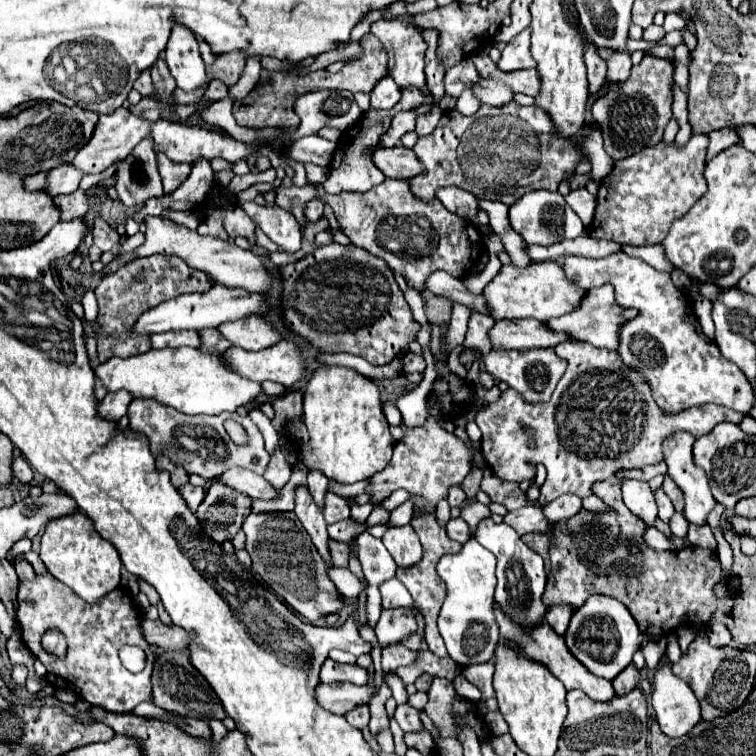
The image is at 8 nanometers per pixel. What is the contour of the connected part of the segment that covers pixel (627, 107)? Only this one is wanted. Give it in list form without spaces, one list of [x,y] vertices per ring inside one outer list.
[[[645,55],[639,65],[633,65],[625,83],[607,83],[603,87],[603,95],[595,99],[591,113],[603,131],[605,151],[611,159],[625,159],[643,147],[651,147],[661,141],[665,125],[671,119],[673,75],[675,67],[669,59],[651,59]]]

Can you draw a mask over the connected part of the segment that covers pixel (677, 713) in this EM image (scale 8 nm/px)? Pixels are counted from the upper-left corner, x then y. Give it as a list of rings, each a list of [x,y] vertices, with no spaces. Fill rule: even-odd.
[[[663,663],[655,671],[651,699],[660,728],[669,737],[683,737],[701,721],[697,697],[673,673],[671,663]]]

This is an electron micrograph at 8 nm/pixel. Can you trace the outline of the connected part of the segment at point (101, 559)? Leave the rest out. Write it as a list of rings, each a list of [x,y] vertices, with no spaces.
[[[73,513],[51,521],[41,537],[39,557],[53,577],[65,583],[77,597],[85,599],[87,603],[97,603],[121,583],[121,559],[117,549],[99,535],[95,523],[83,513]]]

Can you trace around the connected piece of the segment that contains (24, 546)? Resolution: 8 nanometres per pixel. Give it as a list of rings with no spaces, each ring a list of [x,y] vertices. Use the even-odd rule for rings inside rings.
[[[28,538],[20,539],[8,551],[6,558],[9,561],[12,561],[18,555],[24,554],[27,551],[30,551],[31,548],[32,548],[32,541],[30,539]]]

